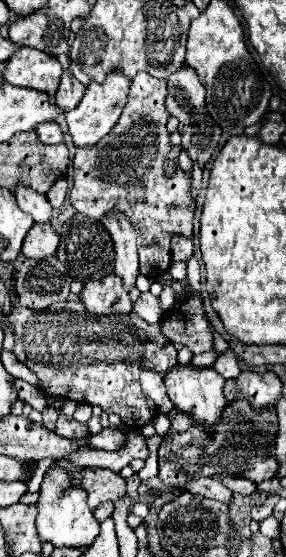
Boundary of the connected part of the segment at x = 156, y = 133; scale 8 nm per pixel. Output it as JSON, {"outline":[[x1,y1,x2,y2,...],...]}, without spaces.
{"outline":[[138,72,132,80,128,102,124,106,122,116,114,124,112,132,96,144,96,148,78,148,74,156,74,188,70,190,72,206,94,218,100,220,112,210,120,210,128,216,138,232,138,256,140,256,140,274,148,278,156,278,168,272,172,264,170,242,174,236,192,238,192,220,194,220,194,198,192,198,192,174,186,174,180,166,172,174,166,174,164,166,168,164,168,154,172,150,170,134,166,130,166,122,170,118,168,110,164,108,166,98,166,80,148,76,146,72]]}

